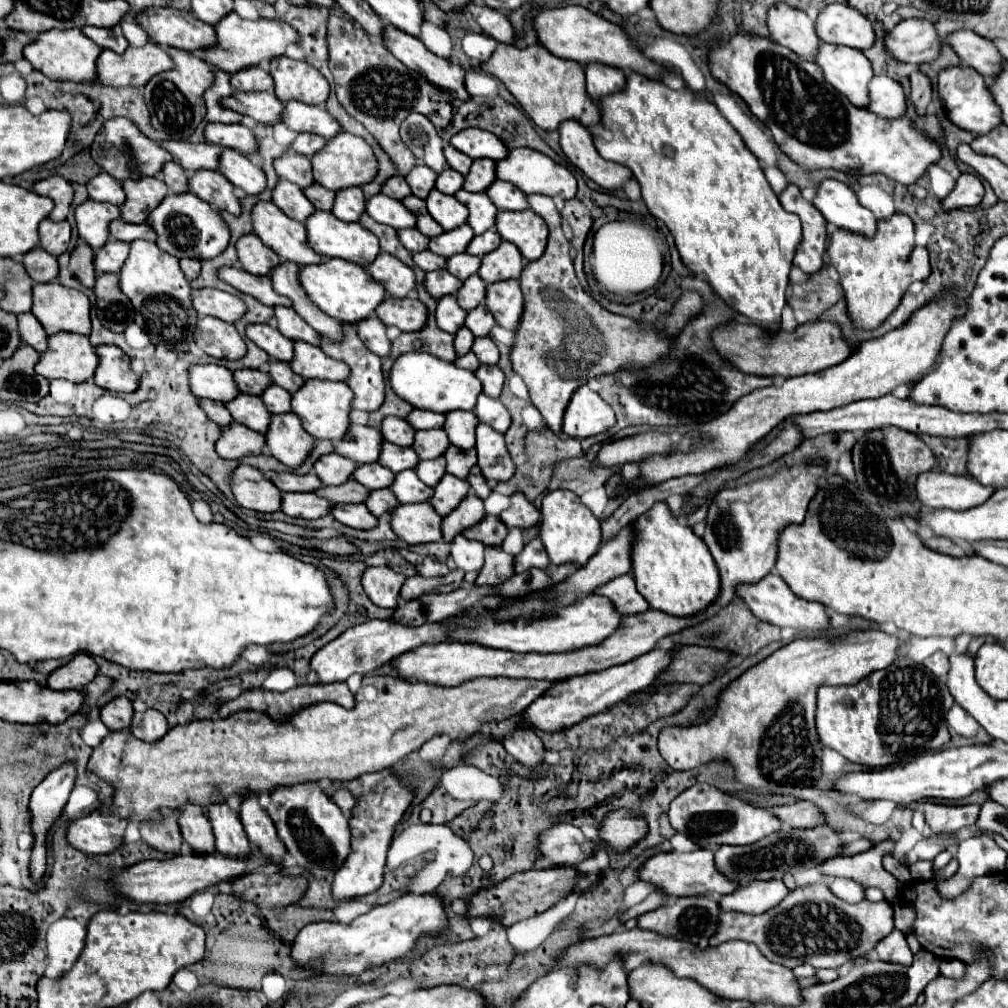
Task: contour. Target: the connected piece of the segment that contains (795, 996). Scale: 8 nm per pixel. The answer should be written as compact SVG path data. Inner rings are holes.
M635 927L631 931L619 931L619 933L597 937L597 939L583 939L581 943L571 945L565 951L565 955L559 959L559 963L565 967L575 965L575 963L577 965L589 963L595 967L603 967L613 959L615 953L623 955L623 963L627 971L637 969L645 961L655 961L655 963L667 965L677 977L695 979L697 983L701 983L703 987L707 987L709 991L713 991L715 995L723 999L747 999L747 1001L771 999L779 1007L785 1007L785 1005L795 1007L803 1003L801 985L797 983L797 977L793 975L793 971L783 965L771 963L767 957L763 957L763 953L755 945L743 943L743 941L727 941L717 947L699 949L695 943L663 937L659 933Z

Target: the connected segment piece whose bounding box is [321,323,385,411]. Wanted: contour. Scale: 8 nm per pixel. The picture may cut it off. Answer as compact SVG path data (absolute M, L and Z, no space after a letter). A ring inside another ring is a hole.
M343 325L345 327L345 339L341 343L333 343L325 337L321 337L321 349L337 359L337 361L343 361L351 367L351 377L347 381L347 385L351 387L351 391L355 393L355 399L353 399L353 409L361 409L361 411L375 411L383 405L383 399L385 399L385 377L383 377L383 371L381 371L381 359L371 353L359 339L359 335L351 329L351 325Z

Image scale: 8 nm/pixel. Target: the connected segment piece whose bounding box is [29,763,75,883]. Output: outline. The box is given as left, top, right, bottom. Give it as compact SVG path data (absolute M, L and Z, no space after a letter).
M63 763L59 769L55 769L51 775L47 775L47 779L43 783L39 783L31 795L29 809L31 809L31 831L33 831L35 843L33 843L29 873L31 873L31 879L35 883L39 883L43 879L45 869L47 869L47 833L55 825L55 821L59 819L73 785L75 785L75 767L71 763Z

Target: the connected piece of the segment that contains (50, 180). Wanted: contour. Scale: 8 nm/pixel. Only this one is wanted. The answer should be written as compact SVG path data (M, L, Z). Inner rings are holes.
M53 175L53 177L47 177L43 181L37 181L35 183L35 193L51 197L55 201L55 209L51 211L49 219L53 219L53 221L67 219L69 207L73 203L73 185L67 179Z

